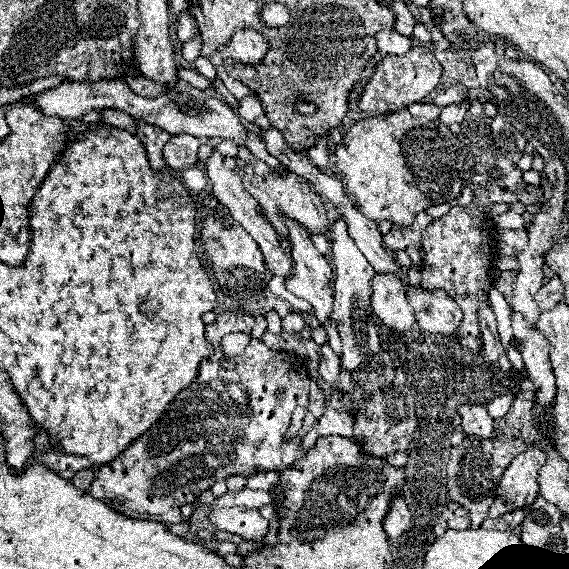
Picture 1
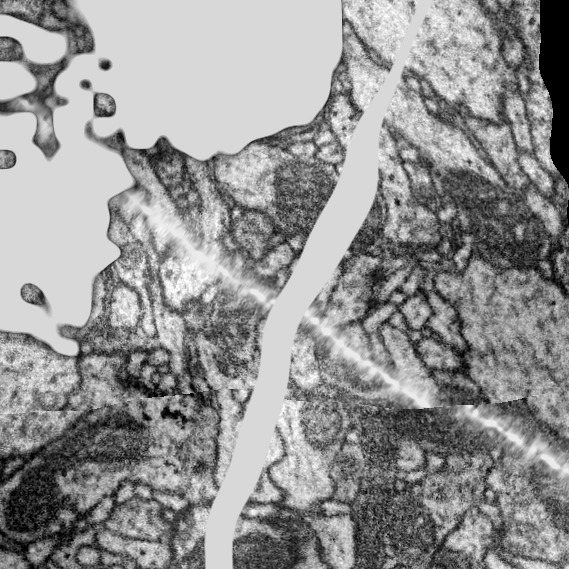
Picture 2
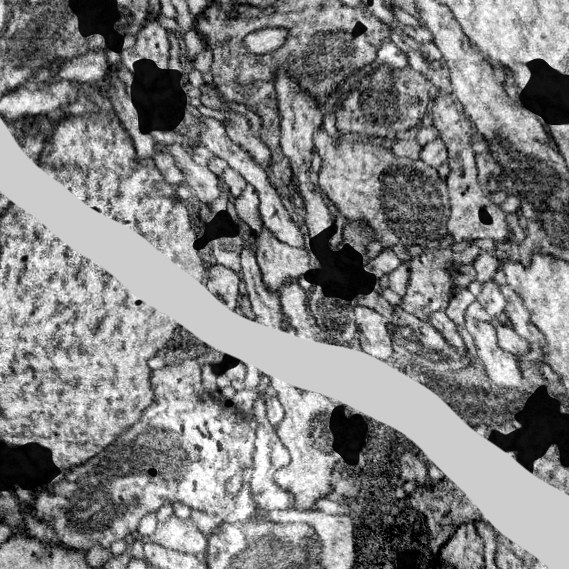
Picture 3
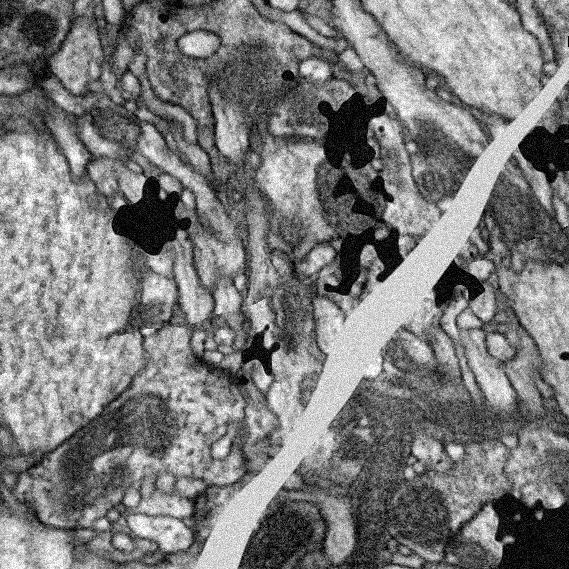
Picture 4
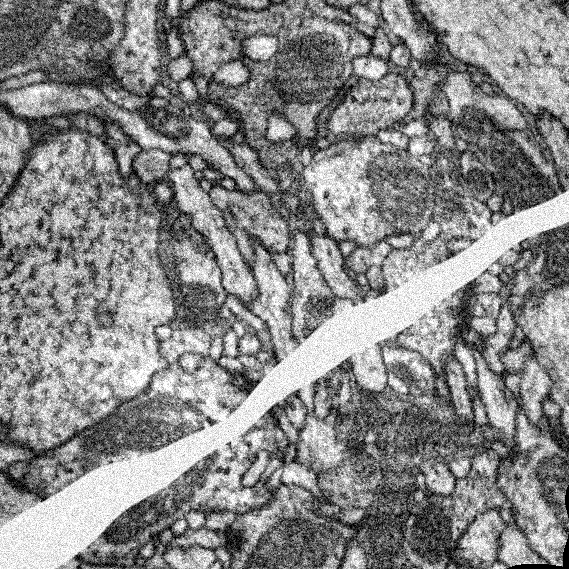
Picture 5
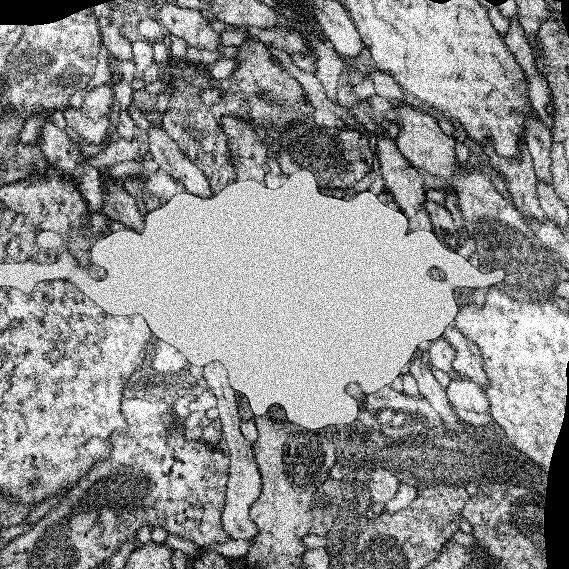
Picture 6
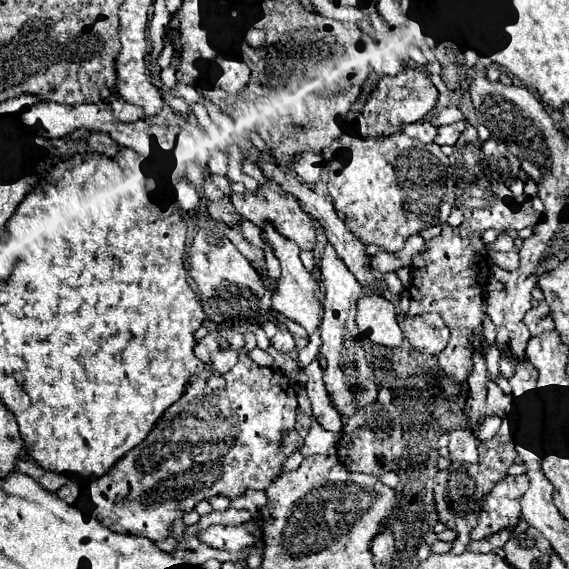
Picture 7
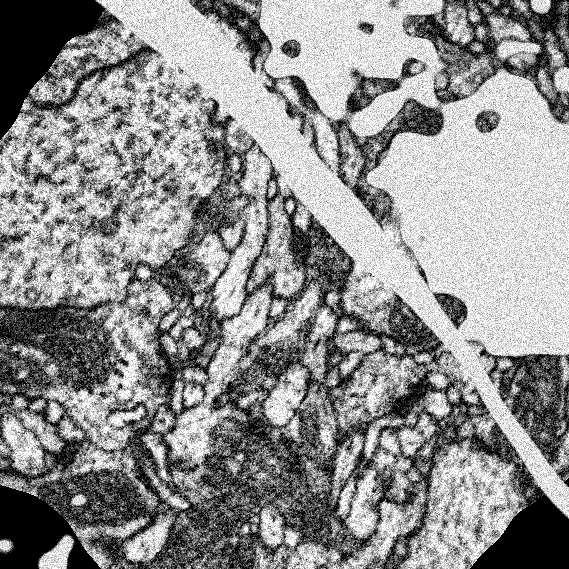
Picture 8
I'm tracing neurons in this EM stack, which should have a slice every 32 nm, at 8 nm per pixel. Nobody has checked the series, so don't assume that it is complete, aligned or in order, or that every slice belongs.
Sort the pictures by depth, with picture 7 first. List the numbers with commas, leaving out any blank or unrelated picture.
7, 1, 5, 8, 4, 3, 2, 6

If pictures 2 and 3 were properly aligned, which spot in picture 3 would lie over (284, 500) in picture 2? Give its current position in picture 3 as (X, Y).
(288, 505)

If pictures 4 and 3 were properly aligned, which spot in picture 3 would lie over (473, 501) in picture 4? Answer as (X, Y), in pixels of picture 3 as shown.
(449, 523)

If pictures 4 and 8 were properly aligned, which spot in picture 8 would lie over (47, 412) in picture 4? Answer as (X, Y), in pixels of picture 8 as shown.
(14, 271)

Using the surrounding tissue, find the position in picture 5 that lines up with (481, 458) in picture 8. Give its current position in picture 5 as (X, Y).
(553, 293)

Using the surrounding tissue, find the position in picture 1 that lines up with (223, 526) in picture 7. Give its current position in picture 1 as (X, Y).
(238, 508)

